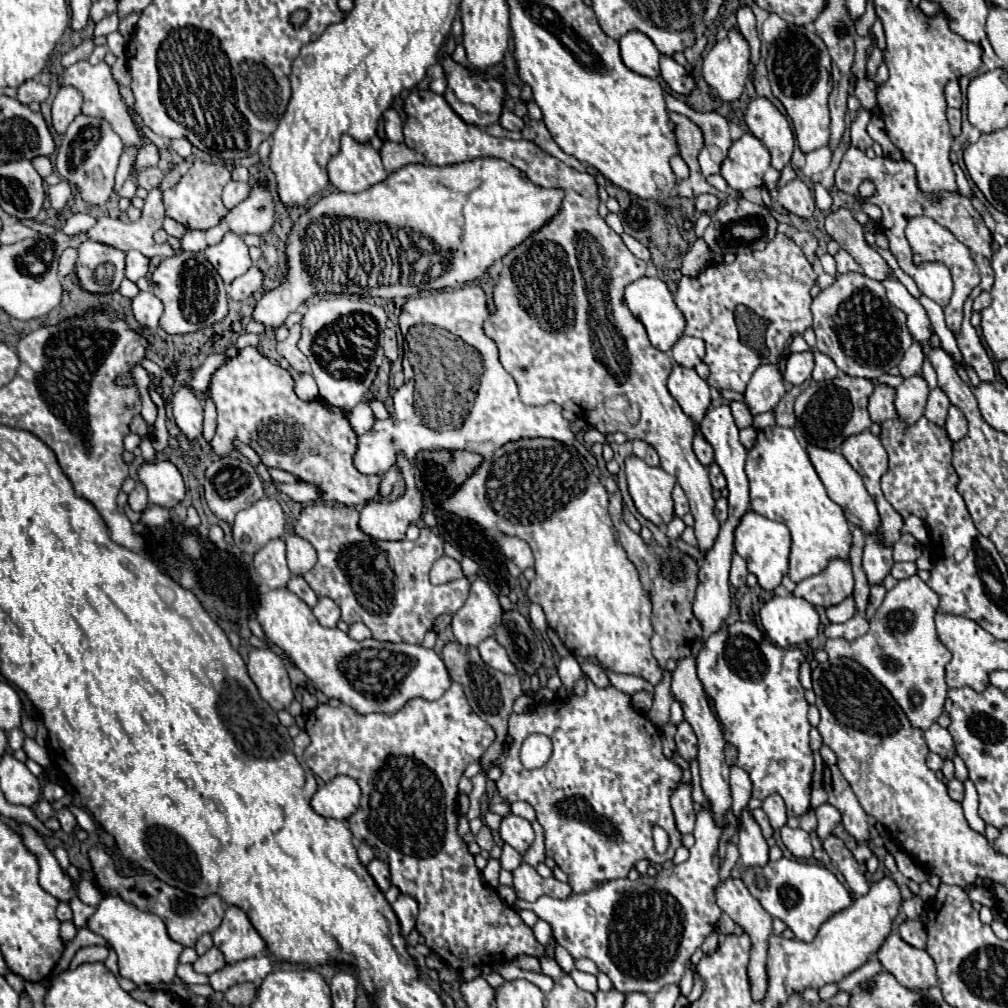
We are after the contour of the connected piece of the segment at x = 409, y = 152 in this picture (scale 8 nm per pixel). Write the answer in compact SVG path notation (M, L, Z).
M384 140L382 148L380 148L380 156L382 156L382 164L386 172L394 172L398 168L402 168L404 164L412 164L412 162L420 162L424 164L426 158L422 154L418 154L416 150L408 148L406 144L398 144L392 140Z

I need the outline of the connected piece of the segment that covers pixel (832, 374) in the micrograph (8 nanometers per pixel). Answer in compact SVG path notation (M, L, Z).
M814 352L814 354L816 354L816 366L814 366L812 378L814 380L832 380L832 378L836 378L838 368L832 362L832 358L828 358L826 354L820 354L820 352Z

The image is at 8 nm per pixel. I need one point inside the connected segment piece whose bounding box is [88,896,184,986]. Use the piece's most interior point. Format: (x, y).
(146, 954)

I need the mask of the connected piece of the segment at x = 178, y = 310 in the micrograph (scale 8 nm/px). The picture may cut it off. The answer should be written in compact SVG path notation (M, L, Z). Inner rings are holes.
M182 252L164 258L152 274L152 292L162 300L164 314L160 326L168 334L188 334L220 322L228 314L226 286L202 252Z

